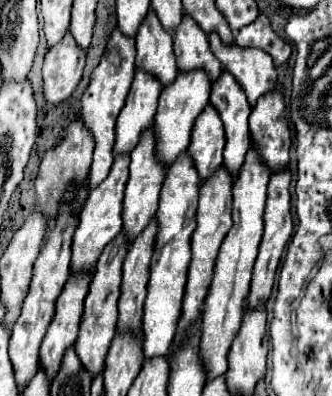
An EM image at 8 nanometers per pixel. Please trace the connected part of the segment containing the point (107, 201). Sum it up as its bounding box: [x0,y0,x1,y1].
[71,155,129,273]

